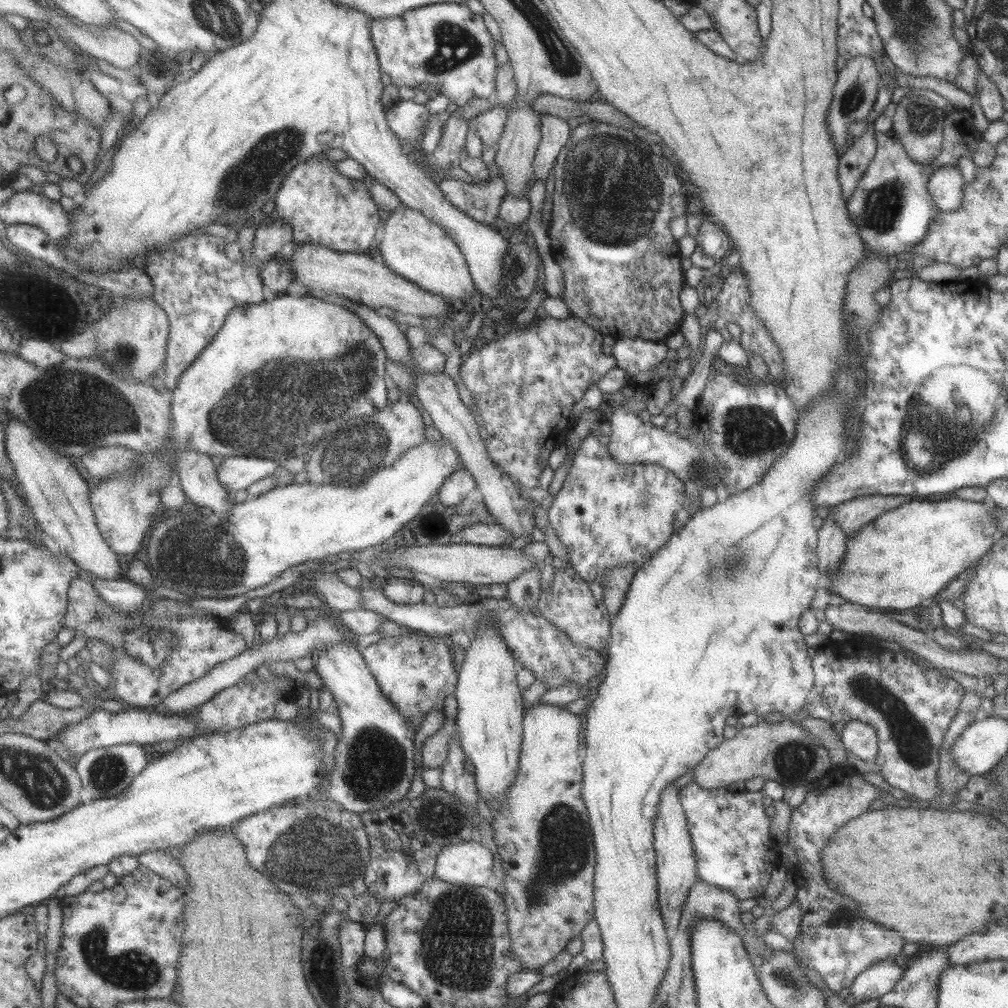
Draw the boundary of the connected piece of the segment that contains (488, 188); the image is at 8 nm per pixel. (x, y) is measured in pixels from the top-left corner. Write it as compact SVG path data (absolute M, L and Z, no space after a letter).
M497 175L479 187L474 183L465 183L452 178L443 178L438 182L442 195L460 211L474 218L477 222L493 226L498 206L505 194L504 180Z

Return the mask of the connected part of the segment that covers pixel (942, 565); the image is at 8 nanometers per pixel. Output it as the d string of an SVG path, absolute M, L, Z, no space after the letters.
M949 498L949 500L935 501L920 501L920 502L907 502L894 509L882 512L877 518L874 518L870 523L865 523L860 529L851 536L847 537L845 542L845 552L843 558L840 560L838 567L832 572L827 573L822 577L824 585L828 586L828 590L832 599L838 598L842 602L847 601L853 604L859 604L861 606L867 606L870 610L880 611L893 611L893 612L910 612L920 608L921 600L931 598L935 594L939 594L940 590L949 582L952 578L955 578L956 574L963 572L963 569L972 561L979 560L982 554L987 553L987 550L993 546L998 537L996 529L996 518L992 512L995 509L999 509L997 506L986 502L971 502L969 500L961 500L960 498Z

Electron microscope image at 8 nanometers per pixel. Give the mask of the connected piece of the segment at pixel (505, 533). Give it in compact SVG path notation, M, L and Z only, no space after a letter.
M493 522L492 525L477 523L460 528L456 539L462 543L480 546L505 547L509 546L513 537L509 535L509 530L503 530Z

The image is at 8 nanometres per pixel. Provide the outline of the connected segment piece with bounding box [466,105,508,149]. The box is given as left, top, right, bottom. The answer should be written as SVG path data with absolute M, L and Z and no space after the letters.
M503 105L491 108L473 118L466 119L468 132L473 132L479 138L483 149L497 147L507 115L508 111Z

